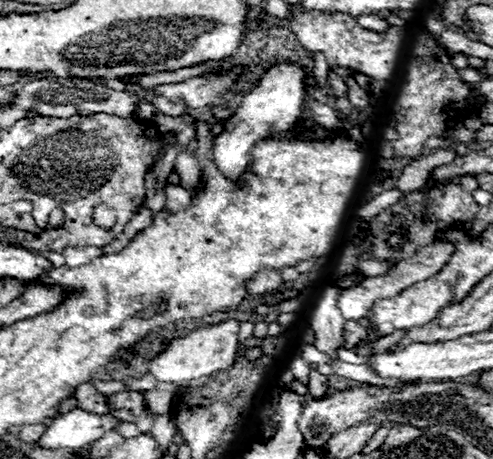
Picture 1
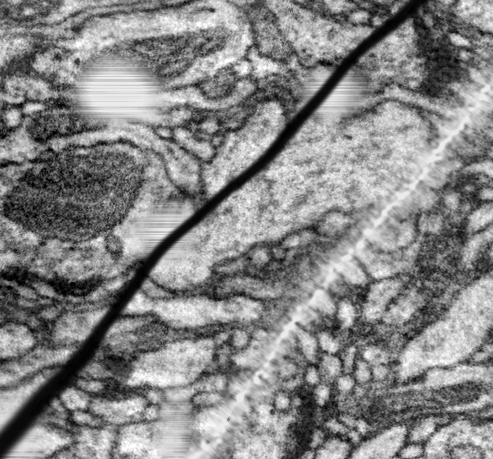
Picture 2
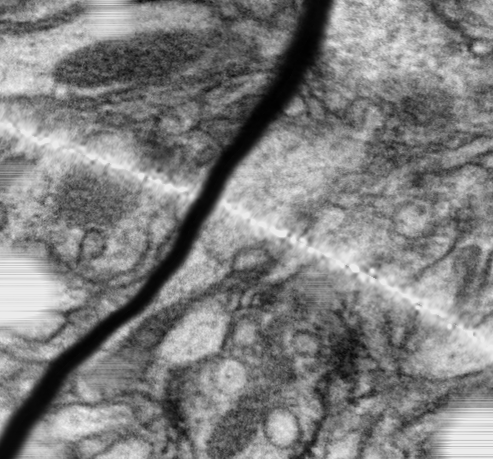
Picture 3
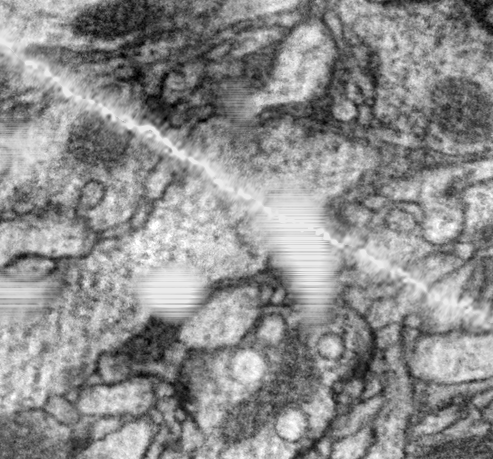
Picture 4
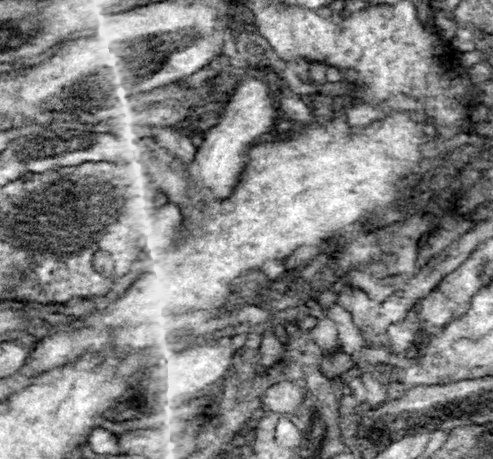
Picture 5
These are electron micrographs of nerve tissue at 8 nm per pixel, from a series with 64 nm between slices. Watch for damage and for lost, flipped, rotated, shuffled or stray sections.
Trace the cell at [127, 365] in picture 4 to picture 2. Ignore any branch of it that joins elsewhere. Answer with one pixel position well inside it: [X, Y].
[76, 399]

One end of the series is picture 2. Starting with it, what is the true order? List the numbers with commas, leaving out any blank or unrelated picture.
2, 5, 1, 3, 4

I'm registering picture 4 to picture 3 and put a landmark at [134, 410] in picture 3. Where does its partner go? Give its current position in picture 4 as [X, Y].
[147, 390]

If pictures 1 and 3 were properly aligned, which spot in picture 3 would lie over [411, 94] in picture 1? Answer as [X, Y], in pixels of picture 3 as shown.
[430, 82]

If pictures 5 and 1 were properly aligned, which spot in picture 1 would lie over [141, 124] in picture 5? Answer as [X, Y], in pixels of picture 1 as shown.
[165, 102]

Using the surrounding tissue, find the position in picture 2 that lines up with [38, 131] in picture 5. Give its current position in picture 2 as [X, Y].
[53, 107]

